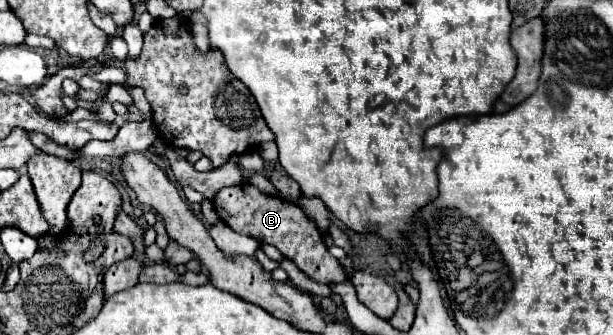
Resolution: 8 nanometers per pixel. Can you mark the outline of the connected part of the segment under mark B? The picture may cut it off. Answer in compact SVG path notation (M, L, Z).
M241 184L241 186L223 188L215 196L213 206L219 218L227 226L231 226L239 234L257 238L257 242L265 242L265 244L279 248L279 252L285 258L293 260L299 266L299 270L303 270L311 280L321 282L321 284L333 284L333 282L347 280L345 270L339 264L339 260L329 254L319 228L305 216L305 212L297 204L287 202L279 196L265 194L257 190L253 184Z

